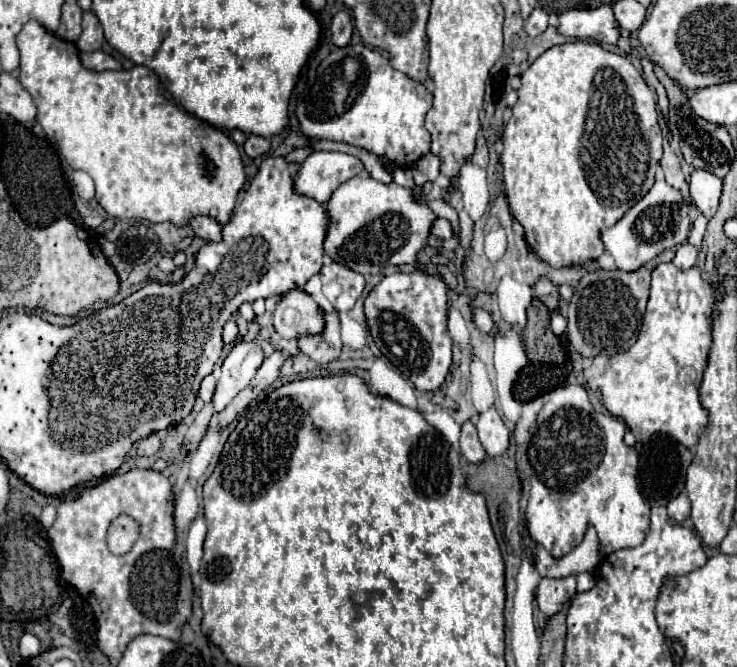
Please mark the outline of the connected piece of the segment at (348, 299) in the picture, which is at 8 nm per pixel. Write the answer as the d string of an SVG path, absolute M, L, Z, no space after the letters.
M335 261L323 265L319 277L323 283L323 295L337 311L349 311L365 287L365 277L361 273L351 271Z

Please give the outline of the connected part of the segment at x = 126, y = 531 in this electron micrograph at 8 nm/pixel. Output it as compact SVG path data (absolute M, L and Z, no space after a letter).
M119 515L107 531L109 551L115 555L123 555L135 545L137 537L139 537L139 525L135 523L135 519L131 519L129 515Z

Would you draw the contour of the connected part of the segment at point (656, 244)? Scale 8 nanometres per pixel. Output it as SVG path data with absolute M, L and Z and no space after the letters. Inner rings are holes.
M657 177L653 189L637 205L633 205L621 221L603 231L605 251L613 255L619 269L637 271L663 251L677 247L687 239L693 223L693 219L689 217L689 209L691 203L687 203L675 187L667 185L663 177Z

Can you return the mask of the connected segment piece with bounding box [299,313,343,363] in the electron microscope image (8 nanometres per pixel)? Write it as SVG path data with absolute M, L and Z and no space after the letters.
M325 313L325 331L313 337L301 337L299 349L317 363L331 363L341 355L339 319L335 313Z

